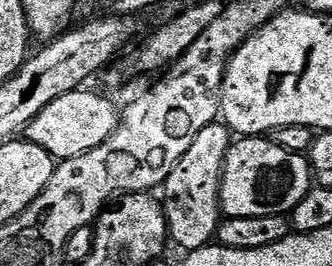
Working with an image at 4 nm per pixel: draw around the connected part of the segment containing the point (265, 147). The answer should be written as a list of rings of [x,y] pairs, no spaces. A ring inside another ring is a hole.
[[[238,138],[230,145],[222,171],[222,211],[234,218],[264,215],[278,218],[282,212],[293,213],[311,187],[312,169],[303,153],[288,150],[270,138]]]

